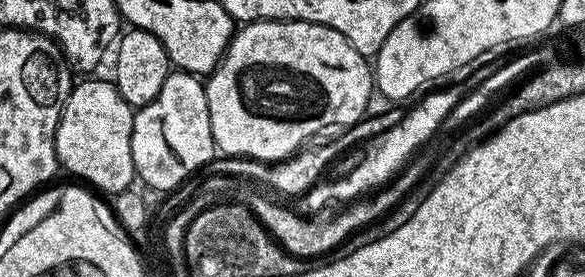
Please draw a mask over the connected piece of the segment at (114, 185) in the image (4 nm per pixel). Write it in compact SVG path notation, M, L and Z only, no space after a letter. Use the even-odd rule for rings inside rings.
M83 79L80 85L78 82L67 96L55 132L55 154L59 156L60 166L80 177L83 180L80 182L96 190L104 189L99 191L107 195L122 193L132 188L137 177L131 150L135 113L131 104L119 94L114 80L87 80L91 79Z

